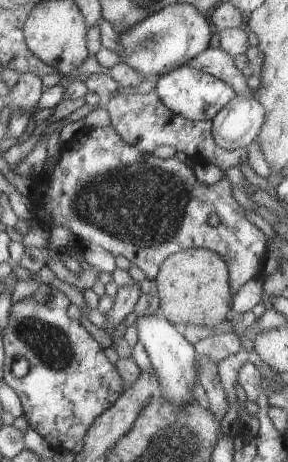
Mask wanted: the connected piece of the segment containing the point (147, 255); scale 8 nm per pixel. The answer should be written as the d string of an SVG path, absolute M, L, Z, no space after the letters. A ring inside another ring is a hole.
M111 125L108 127L99 127L97 129L84 126L79 129L79 131L75 133L75 137L73 137L71 141L67 142L61 149L59 160L56 168L53 169L53 173L47 176L40 176L34 180L34 184L31 185L33 192L29 198L32 203L31 209L33 209L33 219L39 219L36 215L37 209L41 209L41 211L49 213L49 227L50 225L53 225L51 228L67 227L67 229L75 235L79 246L84 247L87 244L97 245L97 247L103 247L103 249L109 251L109 253L111 253L111 255L115 258L125 257L125 259L128 259L131 264L137 265L137 267L139 267L139 269L141 269L141 271L143 271L147 278L151 281L157 277L158 267L160 264L164 263L165 259L168 259L175 253L186 251L188 248L207 249L208 251L213 251L214 253L217 253L217 255L221 255L221 257L225 259L225 263L227 263L227 267L229 268L228 282L231 293L234 296L245 282L253 279L253 277L261 271L261 267L263 267L263 265L259 263L259 261L263 261L263 257L268 255L268 238L263 233L263 230L258 229L247 220L247 217L242 211L243 207L241 207L241 205L239 205L233 198L232 186L233 183L227 179L226 175L224 175L220 181L215 183L215 185L205 185L205 183L201 183L196 179L193 169L187 167L185 163L179 162L174 158L159 159L159 157L155 157L155 155L151 155L149 153L143 154L141 151L137 151L133 145L125 143L125 141L119 137L117 131L115 131ZM211 215L218 215L219 219L221 219L217 227L213 227L213 225L209 223L209 217L211 217Z

